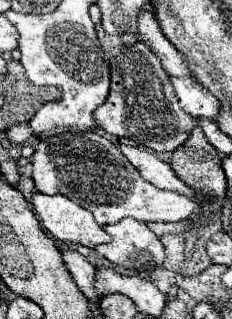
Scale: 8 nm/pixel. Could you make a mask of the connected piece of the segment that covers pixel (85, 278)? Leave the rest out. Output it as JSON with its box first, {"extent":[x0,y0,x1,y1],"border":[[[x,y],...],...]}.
{"extent":[60,249,98,303],"border":[[[60,249],[60,253],[64,257],[66,271],[70,273],[70,277],[74,279],[78,289],[88,297],[90,303],[98,303],[98,297],[94,293],[94,271],[96,269],[88,263],[86,257],[82,257],[74,249]]]}

